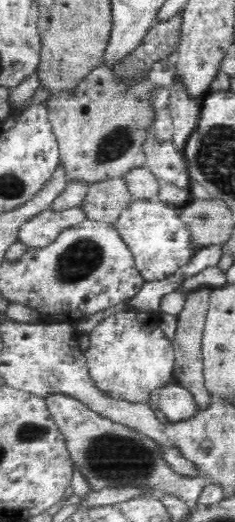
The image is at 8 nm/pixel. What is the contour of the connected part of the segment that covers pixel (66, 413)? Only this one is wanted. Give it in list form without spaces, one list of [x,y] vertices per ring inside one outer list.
[[[49,394],[45,398],[50,411],[70,453],[74,466],[87,478],[92,490],[119,486],[146,487],[154,497],[174,495],[191,505],[199,500],[200,493],[211,481],[206,477],[190,477],[169,469],[162,460],[160,444],[149,436],[122,424],[109,421],[82,405],[75,398]]]

